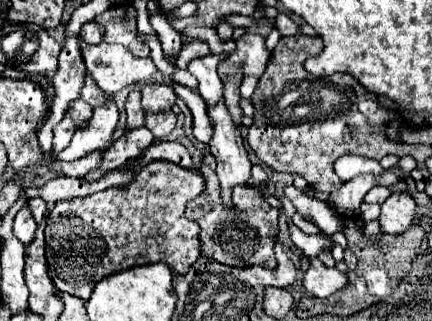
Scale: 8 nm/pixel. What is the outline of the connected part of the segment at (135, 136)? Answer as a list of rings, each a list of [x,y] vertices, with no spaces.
[[[137,127],[133,131],[129,131],[125,137],[121,137],[119,141],[113,143],[111,149],[105,151],[105,159],[101,161],[101,167],[97,171],[91,171],[87,177],[83,177],[85,181],[97,181],[101,179],[105,173],[137,159],[153,141],[153,133],[145,127]]]

